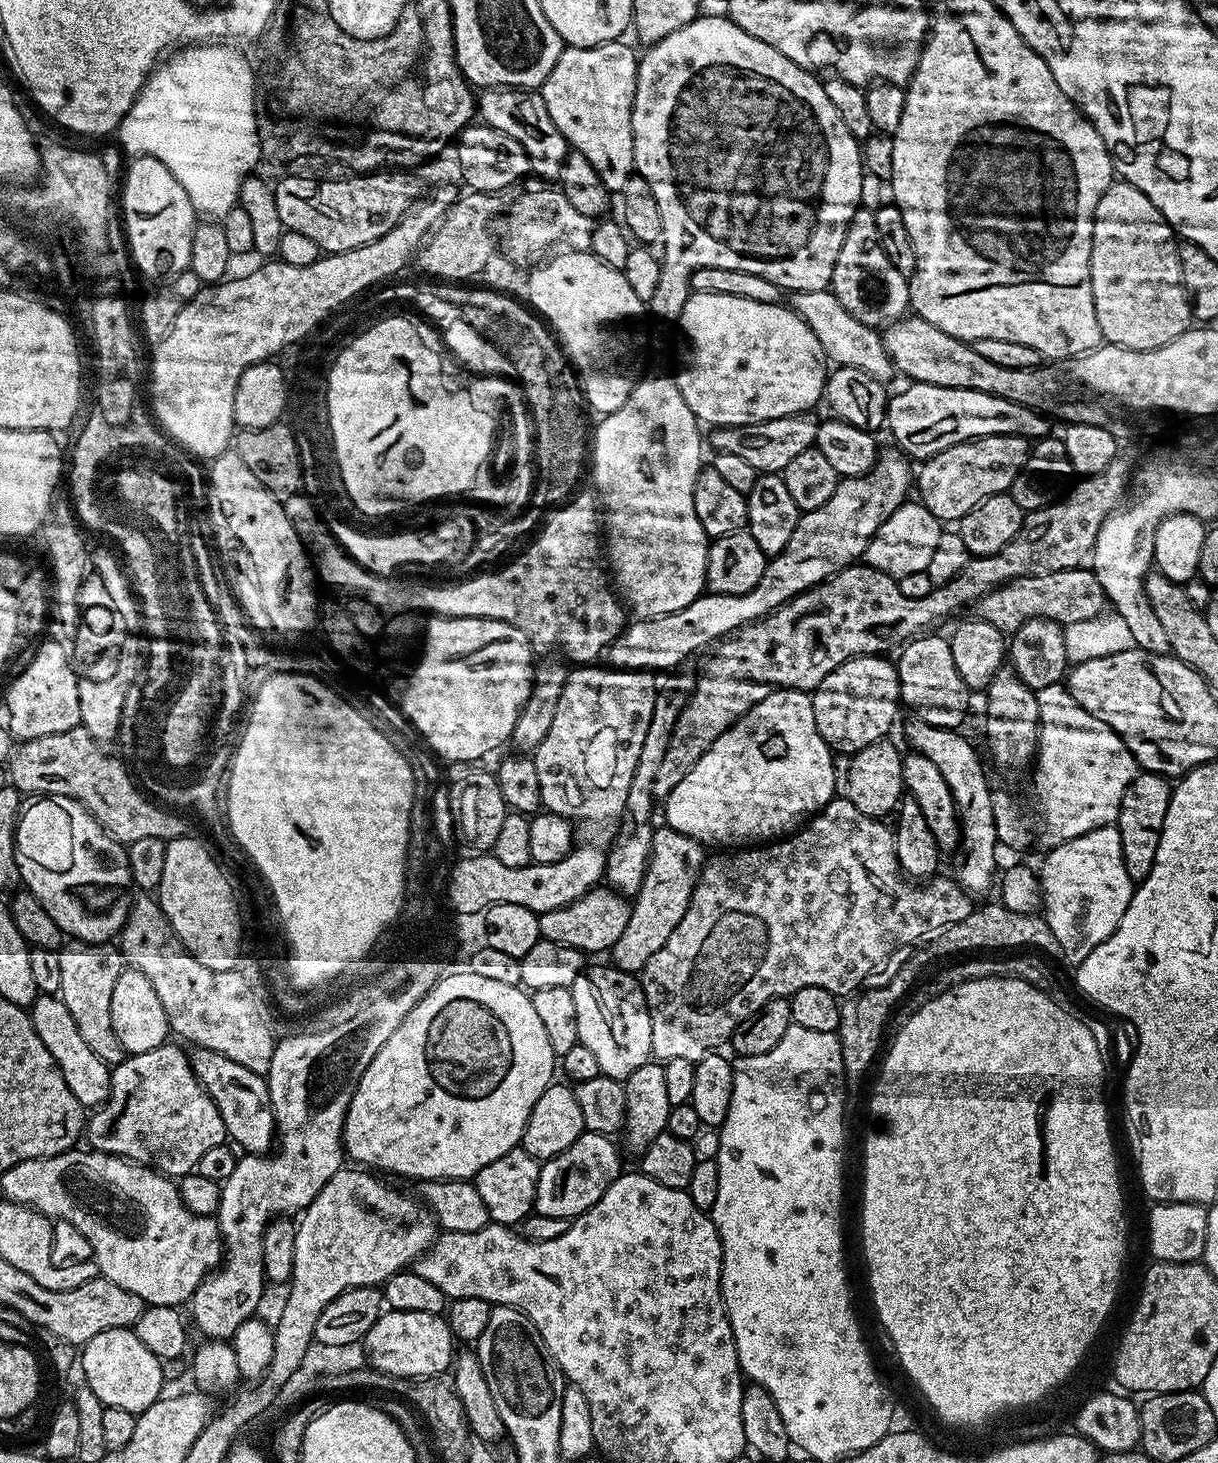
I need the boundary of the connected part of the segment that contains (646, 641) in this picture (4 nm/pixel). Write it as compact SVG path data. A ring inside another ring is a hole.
M888 446L888 449L881 449L877 453L875 466L868 473L858 477L845 478L837 484L834 494L827 499L817 510L803 512L786 546L776 556L769 559L763 570L762 578L753 590L746 594L730 595L718 593L703 593L690 605L683 607L674 614L647 617L636 620L625 627L622 635L609 646L606 653L607 663L621 671L651 671L666 670L684 661L690 654L704 647L711 645L725 636L739 631L745 624L755 623L763 619L769 613L775 612L786 601L792 600L796 594L808 591L827 579L831 579L837 572L847 568L849 564L859 561L869 546L873 535L881 528L882 522L890 518L894 510L903 505L908 496L908 490L912 488L911 463L901 450L895 446Z

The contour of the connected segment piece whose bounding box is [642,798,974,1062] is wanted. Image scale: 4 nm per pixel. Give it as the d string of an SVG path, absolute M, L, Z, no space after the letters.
M834 798L826 807L815 813L799 830L793 831L787 838L781 838L767 846L748 846L743 850L728 850L716 857L705 859L696 880L696 889L690 898L690 906L686 914L682 914L682 922L666 938L666 946L646 962L642 973L644 997L650 1010L650 1026L652 1027L652 1055L657 1061L665 1062L672 1058L701 1060L707 1052L719 1049L720 1043L731 1041L732 1032L758 1006L770 1002L779 996L788 998L792 993L802 990L802 986L822 986L822 990L830 990L838 998L848 998L861 987L860 983L879 966L888 960L899 948L907 944L915 945L919 936L927 932L939 933L949 924L962 922L962 918L970 915L974 907L973 897L965 892L955 879L940 880L932 878L927 882L913 882L900 870L896 857L896 838L891 827L888 828L877 817L862 814L846 798Z

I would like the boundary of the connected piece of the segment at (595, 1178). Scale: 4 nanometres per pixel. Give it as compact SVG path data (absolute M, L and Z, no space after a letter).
M584 1131L562 1154L543 1161L538 1174L535 1215L571 1221L581 1216L622 1174L620 1152L612 1136Z

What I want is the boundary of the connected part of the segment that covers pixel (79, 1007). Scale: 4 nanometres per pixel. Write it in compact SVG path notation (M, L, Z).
M77 943L76 948L65 947L60 952L62 962L62 986L59 990L59 997L70 1010L74 1017L74 1023L78 1025L78 1031L82 1038L102 1062L109 1066L121 1064L125 1058L124 1047L118 1042L118 1034L114 1034L114 1022L110 1018L110 1001L114 994L114 985L123 974L126 967L125 957L119 947L111 943L86 944Z

